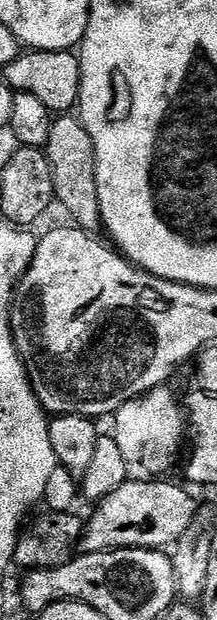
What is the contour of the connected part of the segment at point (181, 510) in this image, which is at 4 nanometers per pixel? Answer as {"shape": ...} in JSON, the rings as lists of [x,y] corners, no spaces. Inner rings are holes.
{"shape":[[[127,480],[123,486],[118,488],[116,492],[112,492],[112,496],[108,496],[103,502],[97,503],[94,515],[91,516],[90,522],[88,518],[88,525],[85,527],[84,533],[82,535],[82,540],[80,543],[80,550],[83,554],[95,554],[101,550],[127,550],[128,548],[144,548],[145,550],[160,550],[165,551],[167,548],[174,548],[177,542],[180,540],[181,536],[188,532],[191,526],[195,525],[196,518],[194,518],[194,513],[197,512],[198,506],[194,503],[194,498],[185,490],[187,487],[173,486],[170,482],[164,482],[168,480],[144,480],[148,482],[134,482],[135,480]]]}

